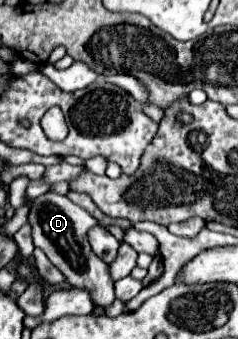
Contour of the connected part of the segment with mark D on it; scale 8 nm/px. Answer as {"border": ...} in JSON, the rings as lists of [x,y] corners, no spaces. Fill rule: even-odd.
{"border":[[[48,191],[36,199],[30,201],[30,213],[28,223],[32,225],[32,241],[36,247],[40,247],[48,259],[62,271],[70,287],[84,289],[92,293],[92,301],[96,307],[108,309],[116,297],[114,297],[114,281],[110,277],[108,265],[94,257],[86,233],[90,227],[98,225],[98,221],[82,207],[74,205],[66,195],[60,195],[56,191]]]}

